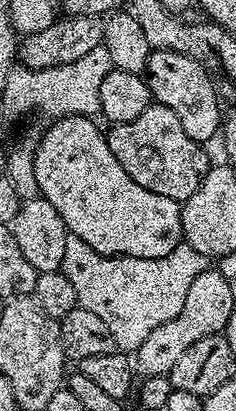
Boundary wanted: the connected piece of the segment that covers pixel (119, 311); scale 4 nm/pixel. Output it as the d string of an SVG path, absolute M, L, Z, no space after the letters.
M69 234L67 249L63 253L62 273L71 281L75 289L75 297L83 309L91 309L111 329L111 337L115 337L118 348L126 353L136 352L143 341L159 325L167 325L187 301L187 289L191 289L191 281L199 277L199 273L210 270L210 256L191 249L191 245L181 242L167 257L127 257L126 255L100 255L87 245L87 241L79 241L79 237Z

